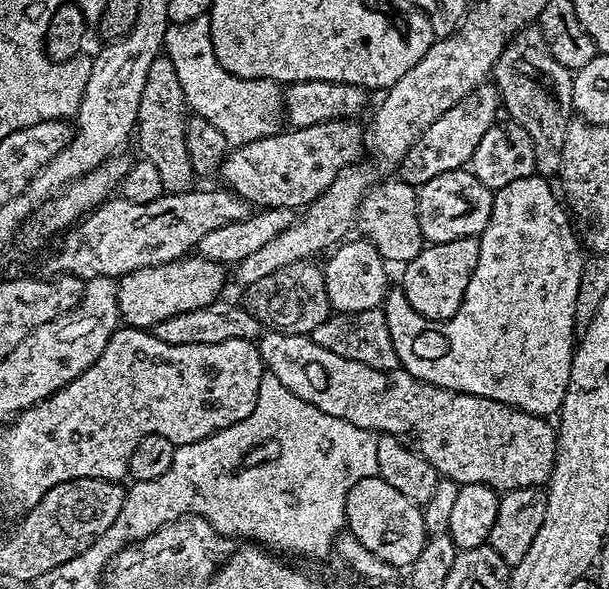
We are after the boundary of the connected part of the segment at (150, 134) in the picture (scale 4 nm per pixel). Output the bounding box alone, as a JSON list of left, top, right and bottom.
[133,53,197,195]

